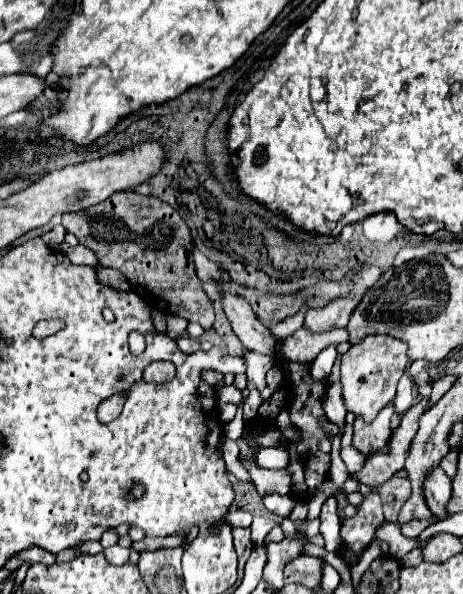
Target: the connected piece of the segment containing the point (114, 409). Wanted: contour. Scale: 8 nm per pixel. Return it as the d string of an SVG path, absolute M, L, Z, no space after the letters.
M124 393L114 394L104 400L97 411L99 421L103 424L108 424L115 420L121 413L125 401L126 394Z

